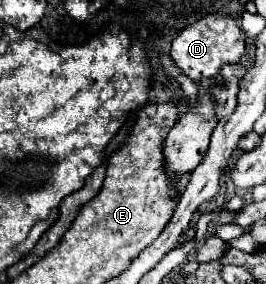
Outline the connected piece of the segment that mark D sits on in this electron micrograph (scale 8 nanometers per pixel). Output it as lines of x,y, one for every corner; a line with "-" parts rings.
202,18
190,26
186,26
174,40
172,40
172,48
170,48
170,56
176,62
178,68
182,68
182,72
192,78
194,82
202,80
202,78
214,78
222,66
226,64
236,64
240,60
240,56
244,54
244,32
242,28
228,18
226,20
226,28
222,32
214,32
210,30
208,22

